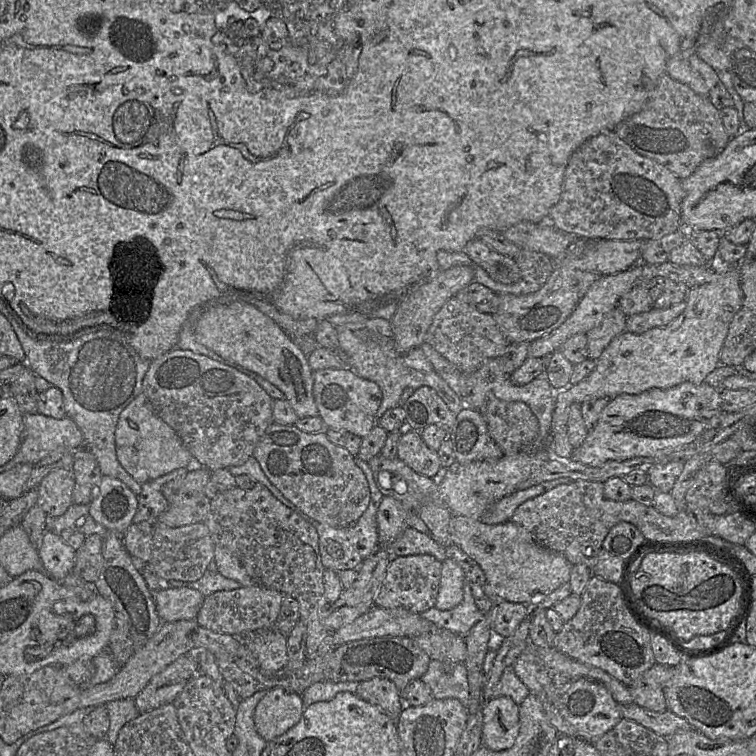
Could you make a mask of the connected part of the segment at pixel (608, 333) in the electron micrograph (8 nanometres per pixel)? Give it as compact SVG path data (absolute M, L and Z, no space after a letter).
M616 306L602 319L600 324L586 333L588 358L597 360L618 335L626 330L627 316Z

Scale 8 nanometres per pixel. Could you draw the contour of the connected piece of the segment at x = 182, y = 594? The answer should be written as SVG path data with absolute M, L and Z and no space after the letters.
M186 586L168 587L155 593L156 611L163 622L195 619L205 597Z

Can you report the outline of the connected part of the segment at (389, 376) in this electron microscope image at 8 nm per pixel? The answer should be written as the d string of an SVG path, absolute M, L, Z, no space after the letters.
M358 311L332 315L326 320L336 329L339 346L347 355L349 368L355 375L375 382L381 389L382 401L376 412L376 422L387 410L399 405L406 388L416 390L427 386L442 398L455 415L462 410L462 401L458 395L437 374L420 348L414 348L405 354L397 352L390 321L370 318Z

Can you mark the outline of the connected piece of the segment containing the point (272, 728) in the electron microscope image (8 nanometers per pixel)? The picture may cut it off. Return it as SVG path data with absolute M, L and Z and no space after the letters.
M281 687L267 690L254 711L255 728L266 741L272 741L298 723L305 709L301 694Z

